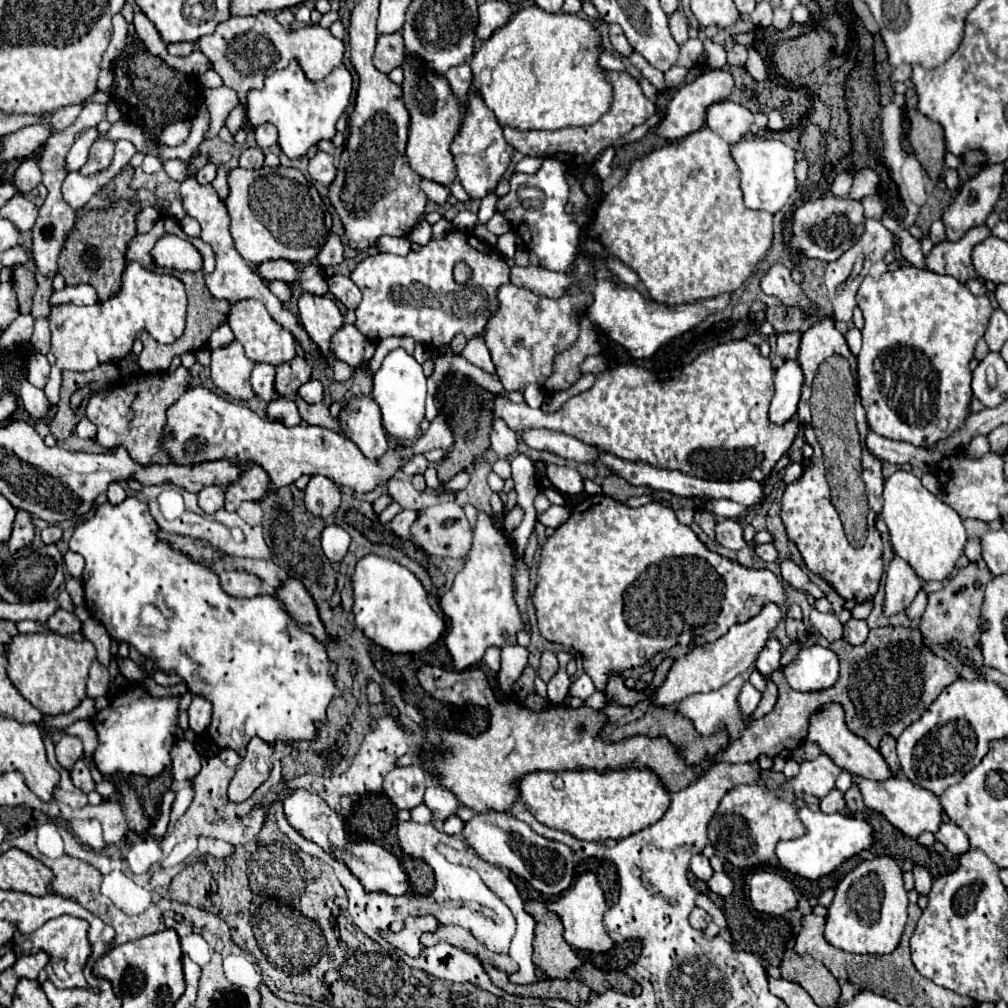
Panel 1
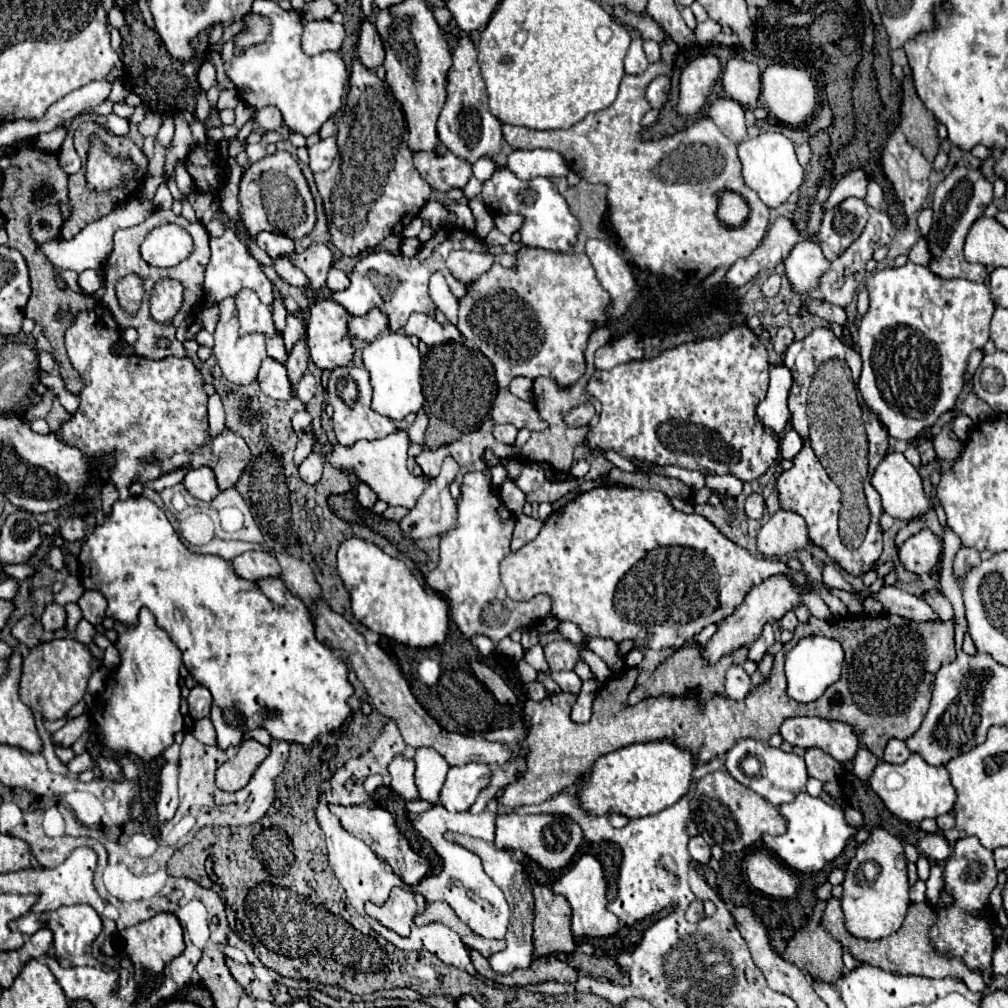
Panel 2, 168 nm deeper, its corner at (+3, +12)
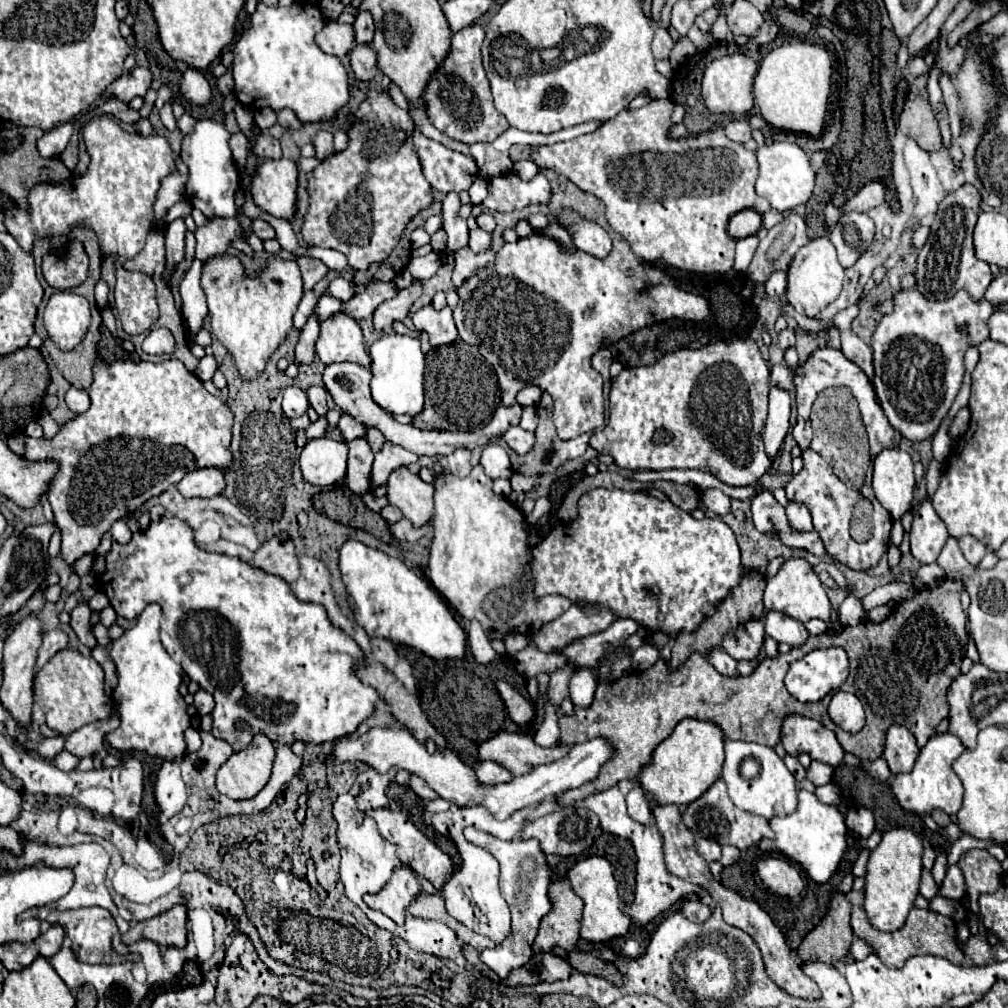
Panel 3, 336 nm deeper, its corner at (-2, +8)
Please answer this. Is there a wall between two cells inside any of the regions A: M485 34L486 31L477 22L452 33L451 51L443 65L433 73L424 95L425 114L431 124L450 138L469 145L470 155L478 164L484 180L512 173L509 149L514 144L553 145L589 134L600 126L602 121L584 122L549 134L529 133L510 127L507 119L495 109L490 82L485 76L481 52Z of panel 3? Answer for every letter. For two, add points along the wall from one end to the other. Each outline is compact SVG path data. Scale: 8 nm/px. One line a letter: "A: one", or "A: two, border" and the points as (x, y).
A: two, border (509, 126), (493, 141), (475, 142), (469, 145)

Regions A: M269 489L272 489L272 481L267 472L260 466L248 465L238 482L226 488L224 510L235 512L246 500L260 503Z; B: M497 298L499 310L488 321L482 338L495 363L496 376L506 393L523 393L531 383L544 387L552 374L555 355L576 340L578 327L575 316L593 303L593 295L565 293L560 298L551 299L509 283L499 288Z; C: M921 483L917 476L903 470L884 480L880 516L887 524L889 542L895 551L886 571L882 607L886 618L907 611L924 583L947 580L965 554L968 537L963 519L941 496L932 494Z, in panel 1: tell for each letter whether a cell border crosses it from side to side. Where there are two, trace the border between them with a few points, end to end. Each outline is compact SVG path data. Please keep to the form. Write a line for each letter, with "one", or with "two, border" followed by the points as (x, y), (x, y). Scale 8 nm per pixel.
A: one
B: one
C: two, border (895, 555), (904, 560), (924, 582)

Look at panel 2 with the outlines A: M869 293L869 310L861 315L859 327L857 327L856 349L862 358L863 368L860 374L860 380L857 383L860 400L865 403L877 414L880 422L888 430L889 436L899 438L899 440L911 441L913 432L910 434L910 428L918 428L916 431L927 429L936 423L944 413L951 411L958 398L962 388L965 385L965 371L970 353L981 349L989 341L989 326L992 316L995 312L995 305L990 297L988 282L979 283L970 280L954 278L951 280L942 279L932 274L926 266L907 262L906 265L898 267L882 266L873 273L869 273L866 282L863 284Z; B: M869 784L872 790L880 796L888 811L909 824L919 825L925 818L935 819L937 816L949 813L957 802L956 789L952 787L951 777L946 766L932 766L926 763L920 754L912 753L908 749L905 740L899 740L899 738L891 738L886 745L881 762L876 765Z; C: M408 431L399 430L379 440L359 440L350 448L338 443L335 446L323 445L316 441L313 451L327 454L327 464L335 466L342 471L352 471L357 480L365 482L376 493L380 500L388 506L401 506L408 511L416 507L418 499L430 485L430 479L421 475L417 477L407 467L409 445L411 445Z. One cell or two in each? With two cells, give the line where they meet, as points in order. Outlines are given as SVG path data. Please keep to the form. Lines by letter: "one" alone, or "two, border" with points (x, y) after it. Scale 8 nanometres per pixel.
A: one
B: two, border (913, 753), (902, 763), (896, 764), (881, 761)
C: one

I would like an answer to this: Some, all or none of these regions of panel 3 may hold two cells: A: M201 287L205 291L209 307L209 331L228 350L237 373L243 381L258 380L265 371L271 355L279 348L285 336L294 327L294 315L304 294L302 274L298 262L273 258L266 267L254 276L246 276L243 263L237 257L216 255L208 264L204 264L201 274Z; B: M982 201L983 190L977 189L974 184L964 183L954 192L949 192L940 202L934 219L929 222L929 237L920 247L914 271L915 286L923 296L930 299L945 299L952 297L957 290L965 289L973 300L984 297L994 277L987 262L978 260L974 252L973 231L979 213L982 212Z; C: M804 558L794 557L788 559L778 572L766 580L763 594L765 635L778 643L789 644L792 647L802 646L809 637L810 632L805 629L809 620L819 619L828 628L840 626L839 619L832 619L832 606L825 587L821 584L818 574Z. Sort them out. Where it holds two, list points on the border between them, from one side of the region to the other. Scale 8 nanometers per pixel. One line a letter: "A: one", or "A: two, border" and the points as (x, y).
A: one
B: one
C: two, border (764, 613), (771, 610), (781, 611), (803, 624)

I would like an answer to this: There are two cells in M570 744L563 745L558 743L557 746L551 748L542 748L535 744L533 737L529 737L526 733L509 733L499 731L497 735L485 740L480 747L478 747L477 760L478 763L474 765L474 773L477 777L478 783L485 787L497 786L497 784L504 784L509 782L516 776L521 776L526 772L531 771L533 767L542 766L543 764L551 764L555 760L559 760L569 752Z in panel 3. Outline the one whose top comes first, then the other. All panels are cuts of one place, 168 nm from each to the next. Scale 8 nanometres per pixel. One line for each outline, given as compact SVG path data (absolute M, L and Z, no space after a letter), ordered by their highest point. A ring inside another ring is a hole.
M502 730L480 744L476 759L481 762L497 762L516 777L531 771L533 767L559 760L569 752L569 749L570 744L560 743L551 748L542 748L525 732L516 734Z
M478 761L473 767L478 783L483 784L485 787L504 784L514 778L506 768L500 766L497 762Z

